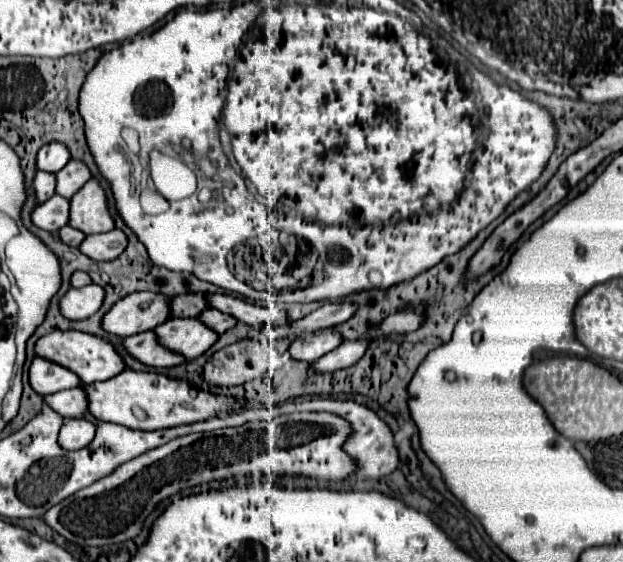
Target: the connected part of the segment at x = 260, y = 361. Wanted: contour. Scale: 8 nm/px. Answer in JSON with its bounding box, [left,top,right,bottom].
[204,340,268,388]

